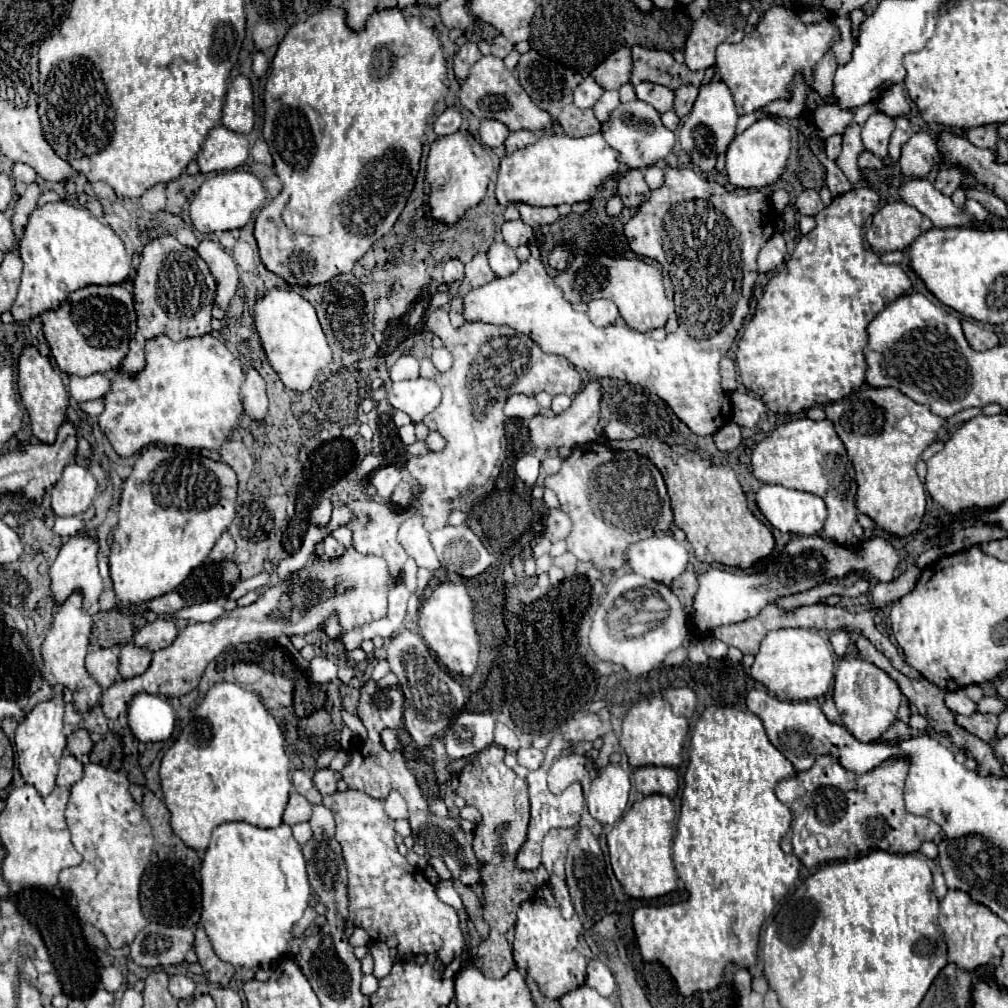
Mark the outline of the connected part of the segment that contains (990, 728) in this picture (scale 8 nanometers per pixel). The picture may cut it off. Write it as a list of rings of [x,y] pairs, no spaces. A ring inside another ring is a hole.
[[[975,712],[971,716],[961,716],[961,714],[955,714],[955,722],[959,726],[963,726],[967,732],[975,734],[977,738],[985,740],[985,742],[991,742],[995,738],[995,730],[997,730],[997,716],[995,714],[981,714],[981,712]]]

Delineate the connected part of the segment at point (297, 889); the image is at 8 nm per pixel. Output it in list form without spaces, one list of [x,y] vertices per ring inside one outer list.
[[[247,822],[219,824],[211,834],[211,842],[201,862],[201,890],[201,924],[221,960],[243,968],[279,960],[287,952],[291,928],[301,920],[311,894],[301,846],[295,842],[291,826],[281,824],[277,828],[259,828]]]

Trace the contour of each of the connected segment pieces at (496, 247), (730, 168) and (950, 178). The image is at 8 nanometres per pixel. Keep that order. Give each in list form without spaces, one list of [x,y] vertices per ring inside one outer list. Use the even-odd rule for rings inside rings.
[[[503,240],[493,242],[493,246],[489,248],[487,256],[489,256],[489,266],[491,266],[491,270],[493,270],[499,278],[505,278],[505,276],[517,272],[519,264],[521,264],[521,262],[517,260],[513,248],[509,248]]]
[[[761,118],[743,134],[737,134],[727,148],[727,178],[737,188],[763,188],[773,184],[785,170],[791,152],[789,128],[777,124],[773,118]]]
[[[949,166],[949,168],[941,168],[937,178],[935,178],[935,188],[945,194],[945,196],[951,196],[961,184],[963,184],[963,172],[965,170],[959,170],[957,166]]]

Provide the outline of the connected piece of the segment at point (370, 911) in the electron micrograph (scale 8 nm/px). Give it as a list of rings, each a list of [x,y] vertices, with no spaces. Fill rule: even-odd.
[[[345,790],[323,796],[323,804],[333,812],[337,824],[335,840],[341,844],[349,874],[347,922],[367,930],[371,940],[397,948],[401,958],[431,952],[435,952],[443,964],[451,964],[459,958],[463,948],[459,916],[455,908],[437,898],[433,884],[397,852],[397,844],[393,840],[393,820],[385,814],[383,800],[365,796],[365,792]],[[441,942],[443,946],[439,946]]]

